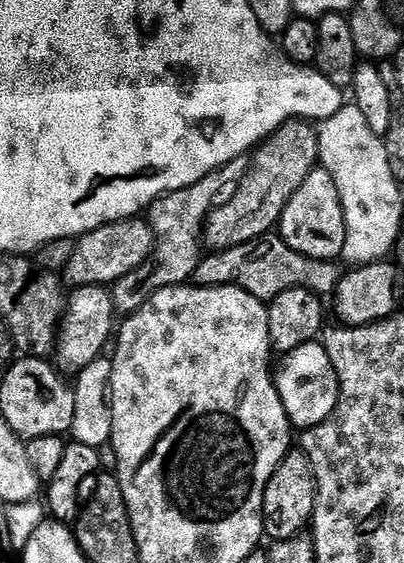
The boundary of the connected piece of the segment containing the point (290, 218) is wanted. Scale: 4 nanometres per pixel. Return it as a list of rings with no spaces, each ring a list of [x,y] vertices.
[[[316,169],[306,178],[304,185],[296,189],[292,201],[288,201],[284,209],[276,231],[289,247],[296,249],[296,253],[309,259],[334,261],[341,256],[346,236],[344,209],[340,205],[340,193],[336,189],[336,181],[332,181],[328,172]]]

